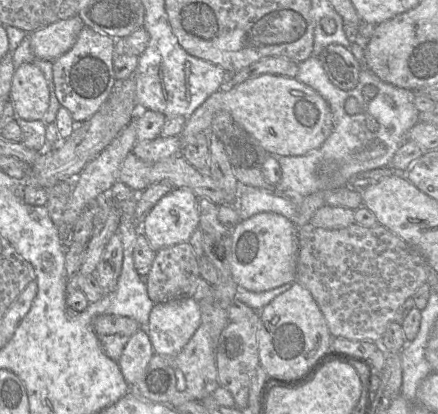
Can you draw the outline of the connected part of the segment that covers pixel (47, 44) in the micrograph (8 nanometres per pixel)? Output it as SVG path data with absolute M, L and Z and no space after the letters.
M74 16L28 33L35 59L53 62L72 48L83 27L81 19Z

